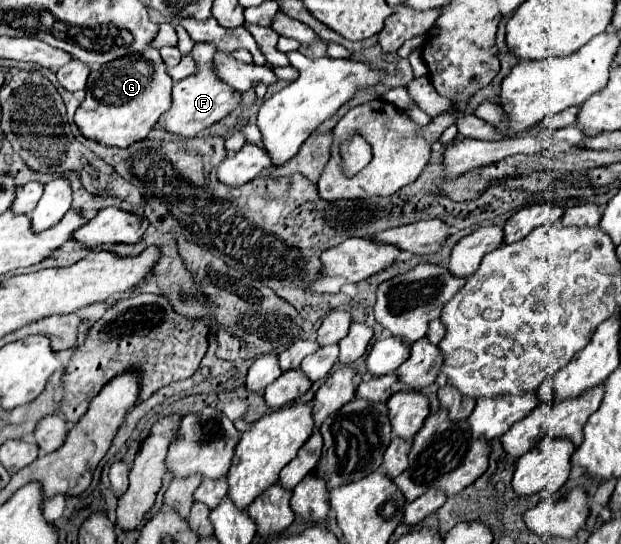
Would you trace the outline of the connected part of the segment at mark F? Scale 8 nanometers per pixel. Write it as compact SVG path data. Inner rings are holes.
M206 64L196 74L174 84L172 108L168 110L168 114L164 114L164 118L160 118L160 126L164 126L168 132L190 138L226 118L230 112L240 108L240 104L242 104L242 92L236 92L232 86L220 80L216 76L214 64Z

